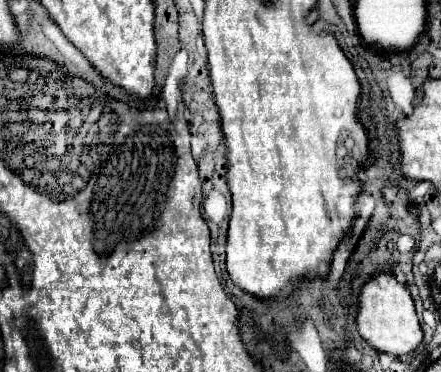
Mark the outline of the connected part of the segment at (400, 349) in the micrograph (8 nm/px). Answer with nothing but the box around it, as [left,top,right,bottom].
[357,274,423,356]

